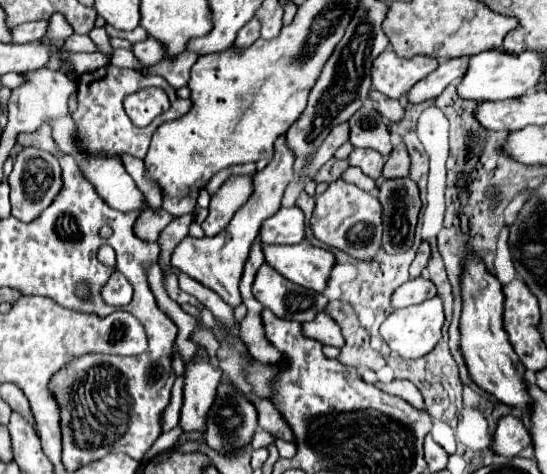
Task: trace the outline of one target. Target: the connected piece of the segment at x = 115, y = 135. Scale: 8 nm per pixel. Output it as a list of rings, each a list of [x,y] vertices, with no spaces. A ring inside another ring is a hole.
[[[110,64],[110,66],[100,68],[98,72],[78,76],[78,110],[72,116],[74,116],[74,124],[78,124],[78,140],[82,140],[82,152],[86,152],[86,156],[98,154],[98,156],[118,156],[120,158],[124,154],[130,154],[134,158],[144,158],[154,130],[172,118],[184,116],[188,110],[190,110],[190,100],[178,98],[176,88],[170,86],[164,78],[144,76],[136,70],[126,70],[126,68],[118,68],[118,66]],[[140,86],[160,86],[166,90],[168,98],[172,98],[170,110],[164,112],[162,116],[156,116],[152,120],[152,124],[146,128],[132,126],[132,122],[128,120],[128,116],[122,108],[124,96],[134,92]]]

